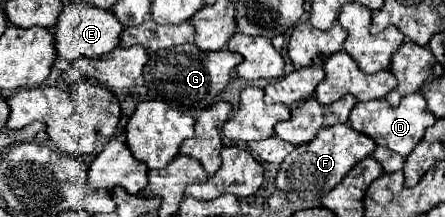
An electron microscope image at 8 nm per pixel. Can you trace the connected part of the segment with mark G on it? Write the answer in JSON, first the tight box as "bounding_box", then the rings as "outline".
{"bounding_box":[142,43,242,113],"outline":[[[186,43],[150,53],[142,83],[156,93],[156,99],[170,103],[170,107],[178,107],[186,113],[202,111],[216,103],[216,95],[228,85],[238,63],[242,63],[242,55],[234,55],[232,51],[202,51],[200,47],[194,47],[194,43]]]}

